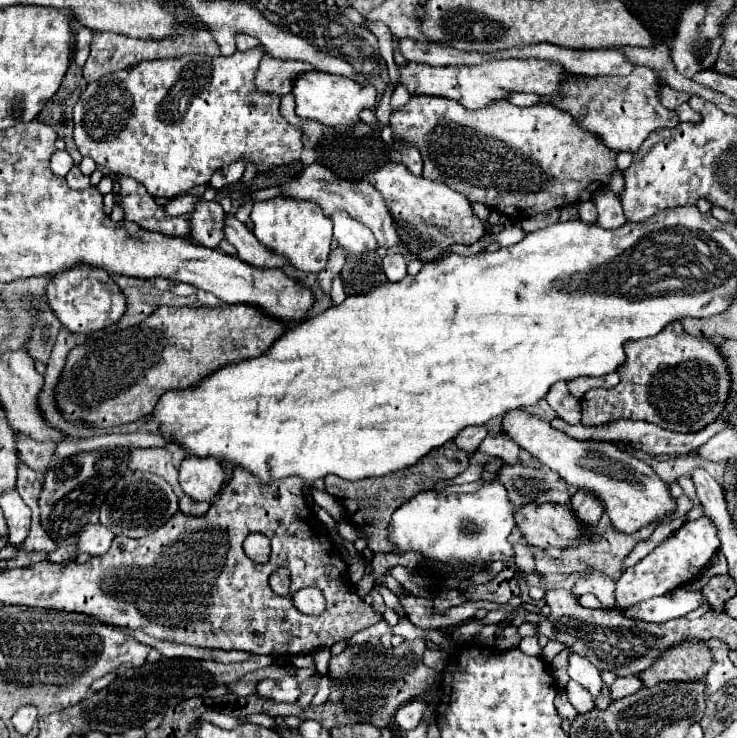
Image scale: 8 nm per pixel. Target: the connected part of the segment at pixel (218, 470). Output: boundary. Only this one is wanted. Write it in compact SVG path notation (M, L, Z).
M184 459L180 465L180 487L194 501L210 501L224 483L224 467L216 459Z

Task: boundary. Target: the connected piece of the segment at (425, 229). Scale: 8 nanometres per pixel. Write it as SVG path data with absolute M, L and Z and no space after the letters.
M384 163L384 167L378 167L374 171L374 187L382 193L386 205L390 207L390 213L410 229L404 235L406 247L410 251L424 259L424 261L434 261L436 257L442 255L444 247L452 243L462 243L462 245L472 245L476 243L484 231L486 225L496 225L502 223L502 213L492 211L488 223L482 223L474 213L468 203L468 199L462 193L452 191L448 185L440 181L428 181L424 177L412 175L402 163Z

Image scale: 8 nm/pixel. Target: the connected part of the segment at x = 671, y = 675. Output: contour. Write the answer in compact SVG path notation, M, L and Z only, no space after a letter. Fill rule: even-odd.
M682 643L666 651L640 675L646 687L662 681L702 681L712 667L712 653L702 643Z

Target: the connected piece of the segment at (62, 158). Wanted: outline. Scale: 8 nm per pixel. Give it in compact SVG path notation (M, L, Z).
M54 151L52 159L50 159L50 165L52 165L52 171L56 175L66 177L66 173L74 167L74 161L72 161L72 157L66 151Z

